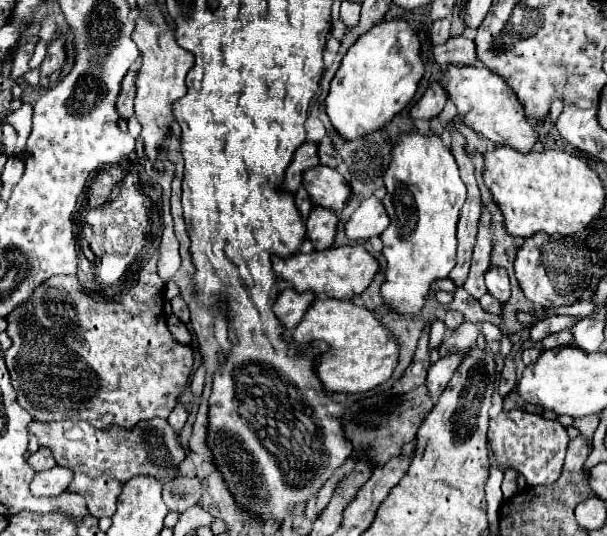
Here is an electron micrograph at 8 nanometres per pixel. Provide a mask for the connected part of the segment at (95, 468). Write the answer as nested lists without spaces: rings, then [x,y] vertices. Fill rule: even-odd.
[[[151,418],[135,424],[133,428],[109,426],[99,430],[85,420],[63,420],[63,422],[31,422],[29,432],[37,434],[41,446],[53,450],[57,464],[71,466],[75,478],[69,490],[79,492],[87,500],[87,508],[95,518],[113,516],[123,490],[123,484],[133,476],[149,476],[159,482],[169,482],[179,476],[179,464],[187,452],[165,418]]]

